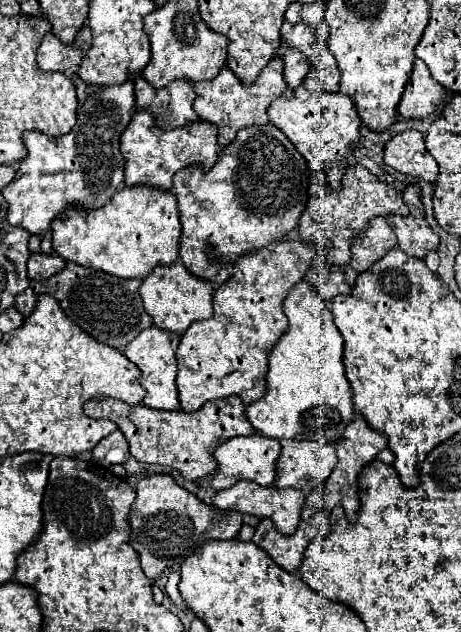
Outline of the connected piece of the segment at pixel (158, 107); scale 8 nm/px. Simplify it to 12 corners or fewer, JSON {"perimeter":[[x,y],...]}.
{"perimeter":[[142,76],[134,80],[135,106],[152,112],[160,128],[198,120],[190,82],[174,80],[154,88],[146,104]]}

